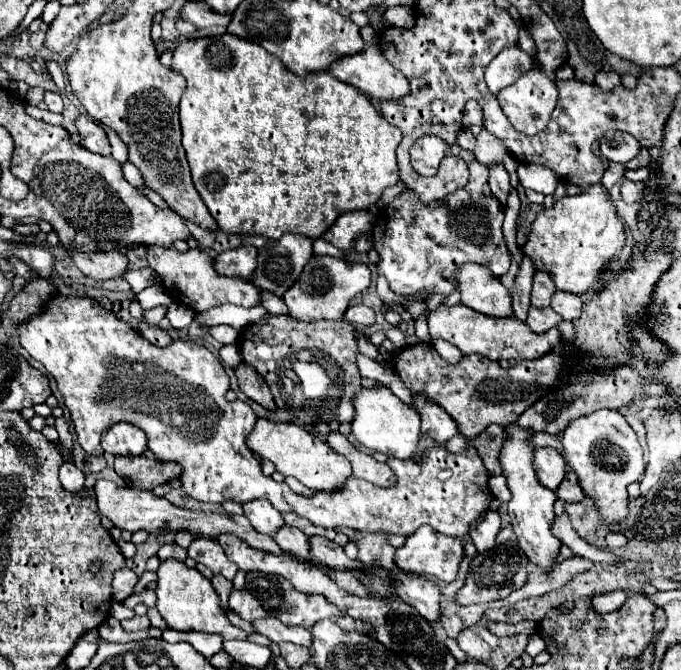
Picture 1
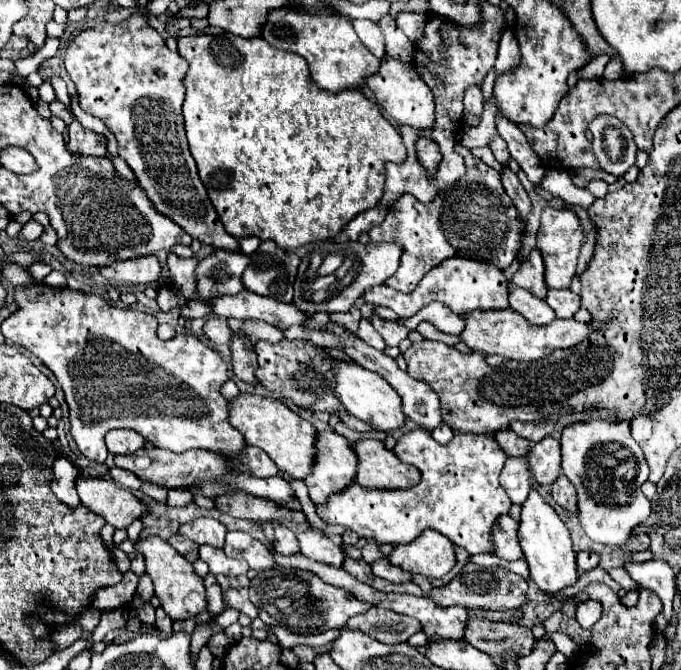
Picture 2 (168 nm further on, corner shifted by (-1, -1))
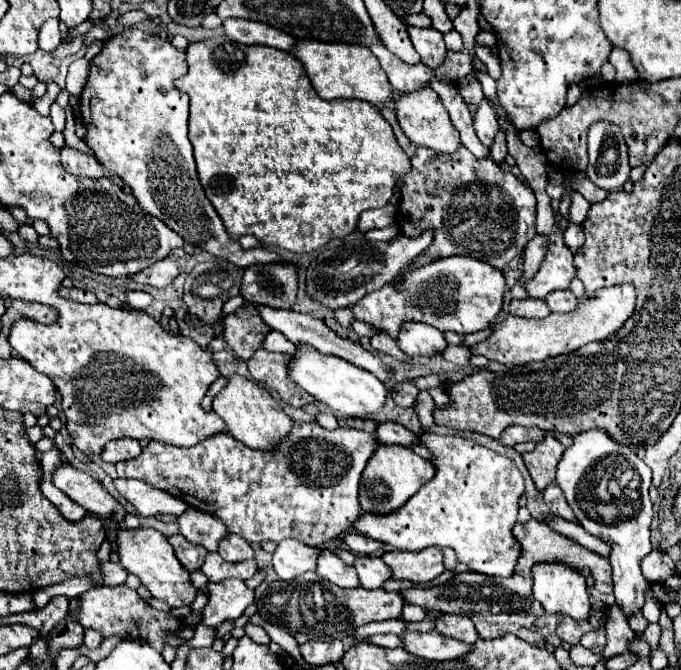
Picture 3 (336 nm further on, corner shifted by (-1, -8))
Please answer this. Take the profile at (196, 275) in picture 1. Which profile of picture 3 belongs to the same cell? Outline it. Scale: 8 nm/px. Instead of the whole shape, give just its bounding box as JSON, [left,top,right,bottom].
[258,307,390,381]

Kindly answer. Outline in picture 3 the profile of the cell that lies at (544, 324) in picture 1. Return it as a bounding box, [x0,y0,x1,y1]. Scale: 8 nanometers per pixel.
[508,299,550,319]

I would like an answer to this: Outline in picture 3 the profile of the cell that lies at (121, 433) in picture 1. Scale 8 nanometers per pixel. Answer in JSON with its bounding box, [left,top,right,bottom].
[100,439,142,463]

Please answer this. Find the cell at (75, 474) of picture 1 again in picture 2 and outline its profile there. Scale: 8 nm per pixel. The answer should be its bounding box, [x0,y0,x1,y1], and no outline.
[52,458,80,506]

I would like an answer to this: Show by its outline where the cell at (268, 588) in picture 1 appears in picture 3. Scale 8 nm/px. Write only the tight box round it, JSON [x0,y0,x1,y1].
[258,573,406,643]

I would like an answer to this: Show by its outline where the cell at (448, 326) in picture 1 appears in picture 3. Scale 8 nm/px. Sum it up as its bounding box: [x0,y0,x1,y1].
[470,283,636,365]

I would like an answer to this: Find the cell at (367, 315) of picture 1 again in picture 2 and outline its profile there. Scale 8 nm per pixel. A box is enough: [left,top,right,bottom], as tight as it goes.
[370,312,408,346]

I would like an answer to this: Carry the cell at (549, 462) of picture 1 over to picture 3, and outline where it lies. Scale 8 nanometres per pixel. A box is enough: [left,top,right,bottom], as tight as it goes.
[522,433,564,491]

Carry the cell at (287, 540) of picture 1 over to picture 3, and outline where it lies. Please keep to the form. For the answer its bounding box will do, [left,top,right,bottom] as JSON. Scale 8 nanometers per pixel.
[316,549,360,589]

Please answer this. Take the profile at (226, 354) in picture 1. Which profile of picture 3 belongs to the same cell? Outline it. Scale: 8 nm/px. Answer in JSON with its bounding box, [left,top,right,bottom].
[264,331,294,353]

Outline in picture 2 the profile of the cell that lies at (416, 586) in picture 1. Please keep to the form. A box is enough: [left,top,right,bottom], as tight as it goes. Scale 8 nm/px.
[372,558,414,584]

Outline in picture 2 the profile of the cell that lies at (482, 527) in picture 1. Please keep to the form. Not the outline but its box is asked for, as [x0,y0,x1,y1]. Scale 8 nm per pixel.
[492,514,522,560]

